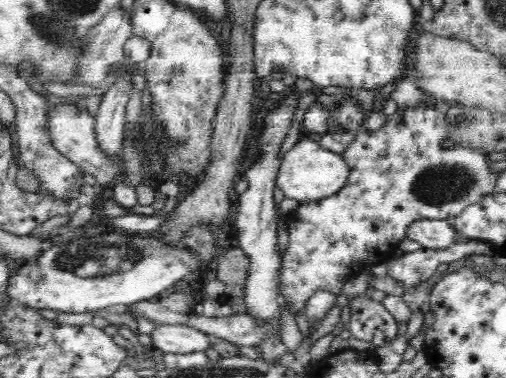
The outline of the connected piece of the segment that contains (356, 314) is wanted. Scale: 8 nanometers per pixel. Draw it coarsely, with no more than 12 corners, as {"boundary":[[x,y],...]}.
{"boundary":[[349,298],[351,336],[376,347],[398,324],[382,302]]}

